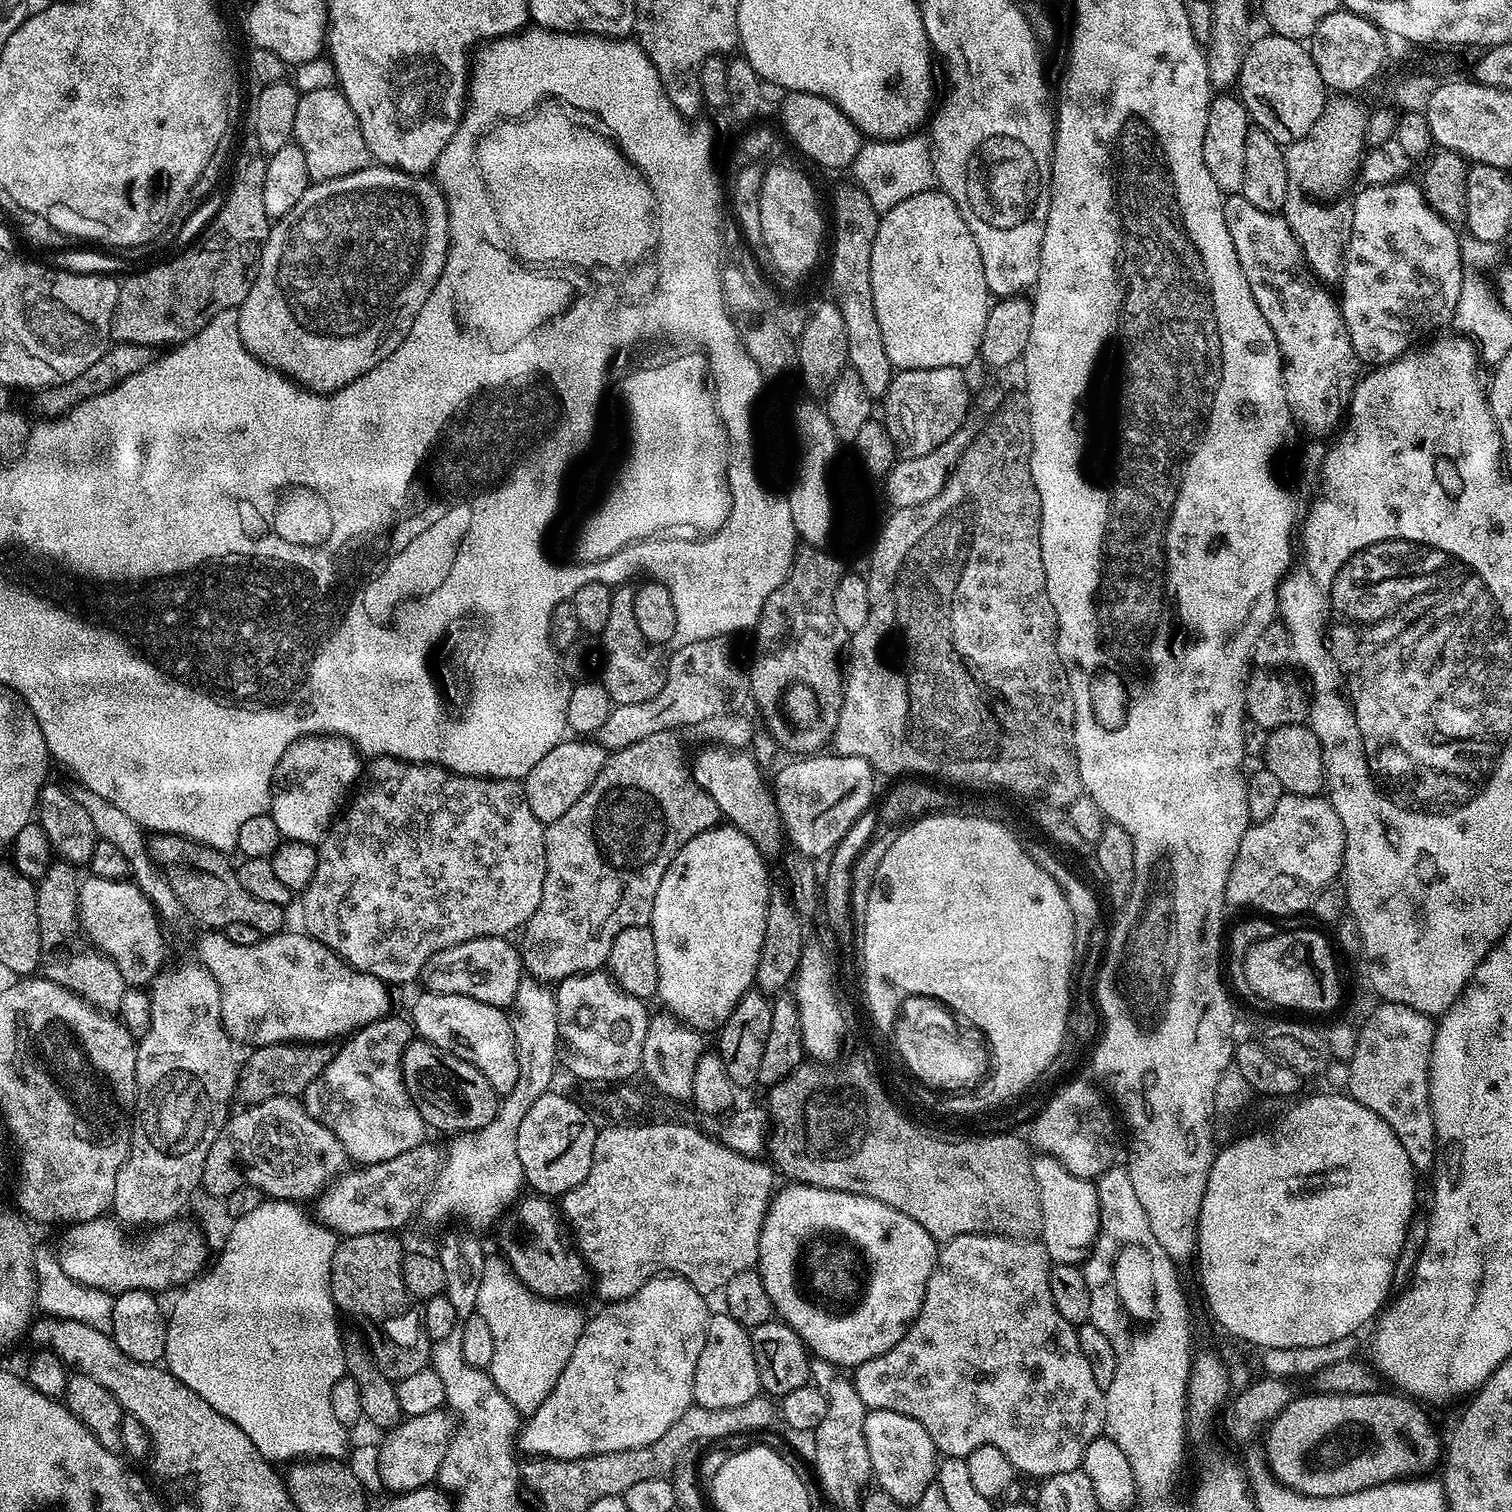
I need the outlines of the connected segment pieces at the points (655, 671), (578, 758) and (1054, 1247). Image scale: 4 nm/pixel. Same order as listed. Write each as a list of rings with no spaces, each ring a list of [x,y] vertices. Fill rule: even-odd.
[[[613,595],[610,618],[602,633],[602,683],[613,705],[646,702],[662,690],[666,675],[666,656],[653,646],[634,622],[631,595]]]
[[[568,738],[556,744],[554,750],[550,750],[550,754],[546,754],[546,758],[542,758],[542,762],[538,762],[538,766],[534,766],[534,770],[530,770],[530,774],[522,781],[530,810],[534,810],[534,818],[538,818],[545,826],[560,823],[562,817],[572,809],[574,802],[578,802],[578,798],[582,798],[582,794],[590,790],[604,768],[606,749],[599,742],[583,744],[583,739],[572,739],[574,740]]]
[[[1040,1156],[1033,1159],[1032,1173],[1038,1182],[1042,1206],[1039,1239],[1048,1252],[1049,1261],[1052,1264],[1083,1265],[1086,1249],[1100,1231],[1100,1194],[1097,1185],[1091,1180],[1070,1174],[1052,1157]]]

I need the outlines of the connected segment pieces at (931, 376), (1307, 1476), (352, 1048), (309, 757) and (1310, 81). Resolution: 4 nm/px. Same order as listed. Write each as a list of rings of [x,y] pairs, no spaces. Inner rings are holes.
[[[959,368],[897,371],[883,397],[882,423],[901,457],[925,456],[957,435],[968,416],[970,391]]]
[[[1381,1392],[1297,1395],[1290,1399],[1271,1421],[1272,1429],[1266,1432],[1266,1459],[1271,1475],[1303,1496],[1345,1496],[1393,1480],[1420,1478],[1431,1473],[1428,1471],[1441,1463],[1442,1440],[1436,1437],[1436,1428],[1428,1421],[1425,1409],[1403,1394],[1383,1396]]]
[[[389,1014],[351,1033],[302,1097],[309,1114],[338,1138],[345,1157],[360,1166],[398,1158],[426,1140],[424,1119],[404,1085],[404,1058],[414,1039],[413,1025],[404,1020]]]
[[[320,734],[305,735],[285,750],[276,767],[274,780],[279,787],[270,797],[270,815],[284,840],[319,845],[337,819],[348,787],[359,772],[361,775],[362,768],[356,765],[354,757],[348,756],[354,752],[351,743],[340,738],[324,739],[328,738]],[[280,784],[284,785],[280,788]]]
[[[1267,34],[1260,41],[1251,45],[1248,57],[1240,71],[1241,95],[1245,101],[1257,100],[1256,112],[1254,108],[1254,120],[1259,127],[1267,130],[1276,143],[1287,146],[1294,140],[1301,140],[1306,134],[1310,134],[1310,126],[1318,122],[1318,118],[1324,112],[1325,105],[1330,96],[1322,82],[1322,74],[1318,74],[1318,66],[1314,66],[1314,58],[1311,51],[1301,41],[1282,38],[1275,34]]]

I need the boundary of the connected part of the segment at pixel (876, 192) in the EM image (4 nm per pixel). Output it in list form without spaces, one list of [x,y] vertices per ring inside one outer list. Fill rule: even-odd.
[[[918,137],[895,141],[868,140],[861,145],[852,165],[853,177],[877,211],[888,211],[914,194],[935,189],[938,181],[934,152],[927,139]]]

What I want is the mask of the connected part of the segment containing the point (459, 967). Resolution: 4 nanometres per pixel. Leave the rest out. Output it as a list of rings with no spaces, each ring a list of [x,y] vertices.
[[[487,936],[439,952],[432,957],[427,969],[427,987],[437,994],[469,996],[495,1008],[511,1009],[516,1003],[518,986],[525,979],[526,967],[521,949],[517,945],[515,948],[510,941],[499,936]]]

